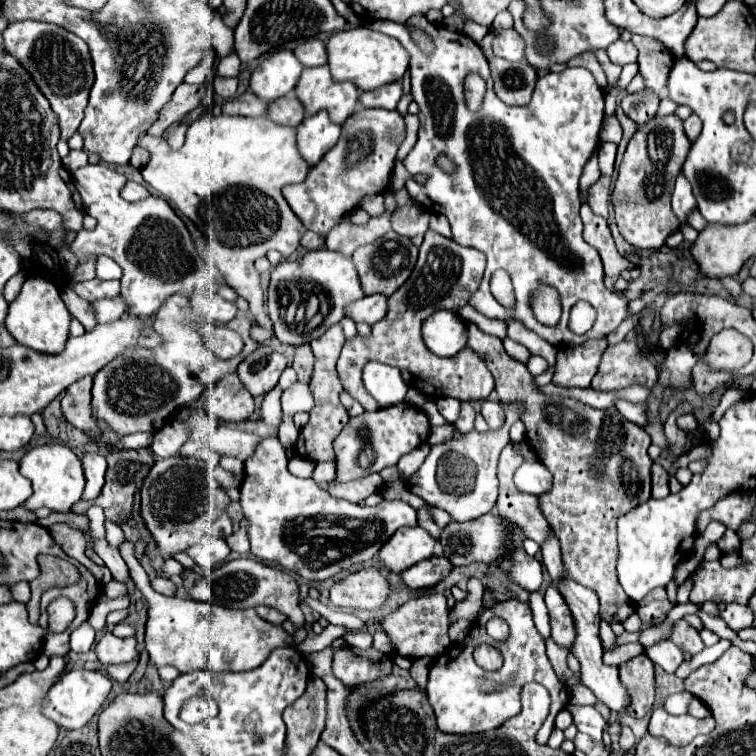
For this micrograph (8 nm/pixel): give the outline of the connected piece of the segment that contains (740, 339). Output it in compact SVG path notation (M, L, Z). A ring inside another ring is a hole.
M721 330L713 336L705 360L711 364L711 368L727 368L737 370L743 364L751 360L753 344L749 338L739 334L737 330Z

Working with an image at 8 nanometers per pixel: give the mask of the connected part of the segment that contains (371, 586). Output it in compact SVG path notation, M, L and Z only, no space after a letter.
M365 568L331 586L331 604L341 608L359 608L367 612L381 610L391 594L389 582L375 568Z

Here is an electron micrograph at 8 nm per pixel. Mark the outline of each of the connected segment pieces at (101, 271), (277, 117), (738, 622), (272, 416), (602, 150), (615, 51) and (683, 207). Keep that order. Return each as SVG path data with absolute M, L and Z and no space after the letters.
M99 256L97 258L97 278L99 280L119 280L121 278L121 268L109 258L109 256Z
M283 96L275 102L269 104L267 116L277 122L277 124L285 124L285 126L299 126L305 118L305 108L299 102L297 96Z
M719 604L719 616L735 632L749 628L753 622L753 614L745 604Z
M273 388L271 392L267 392L263 396L261 406L259 406L261 422L265 422L271 428L279 428L279 424L281 424L281 406L279 406L281 395L282 391L279 388Z
M603 142L599 146L599 168L603 176L611 176L613 174L613 166L615 166L615 152L617 152L617 144L611 142Z
M623 40L613 42L607 48L607 54L609 54L611 62L619 64L619 66L625 66L625 64L631 64L637 60L637 48L631 42L623 42Z
M679 174L677 182L675 182L675 192L673 192L673 214L677 216L679 224L687 224L687 216L695 210L695 198L691 194L691 186L685 180L683 174Z

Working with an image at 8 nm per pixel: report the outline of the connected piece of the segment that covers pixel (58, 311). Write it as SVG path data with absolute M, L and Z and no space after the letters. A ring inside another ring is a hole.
M29 276L19 296L9 304L9 314L5 320L7 330L19 344L45 354L63 350L65 340L69 338L69 324L71 314L61 300L61 290L57 290L57 284L49 276Z

